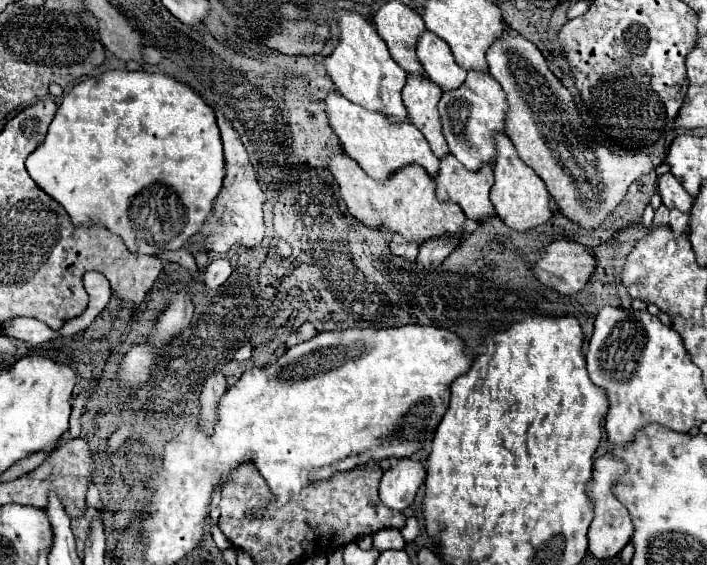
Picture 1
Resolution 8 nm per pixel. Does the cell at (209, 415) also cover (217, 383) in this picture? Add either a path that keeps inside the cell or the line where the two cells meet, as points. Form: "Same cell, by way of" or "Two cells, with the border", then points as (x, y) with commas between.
Same cell, by way of (208, 387)

